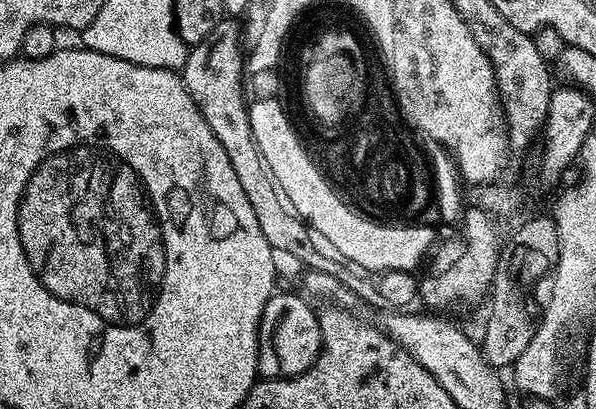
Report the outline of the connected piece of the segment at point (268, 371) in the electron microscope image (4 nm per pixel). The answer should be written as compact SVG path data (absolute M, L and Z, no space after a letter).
M279 291L269 298L264 306L257 346L257 369L262 378L287 379L301 375L321 352L318 312L313 311L304 296L301 297Z

